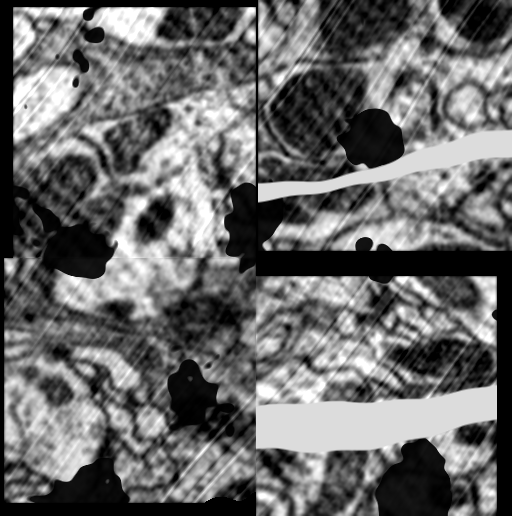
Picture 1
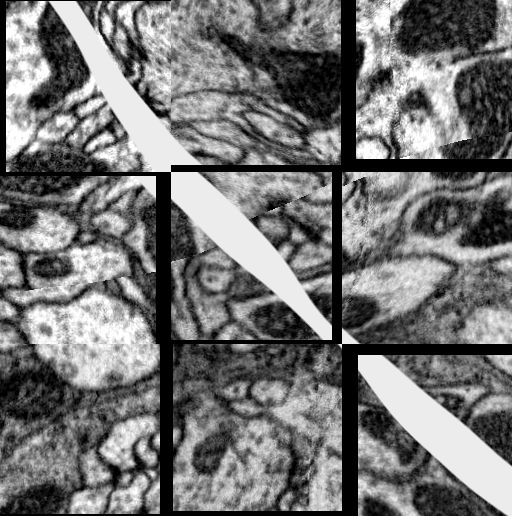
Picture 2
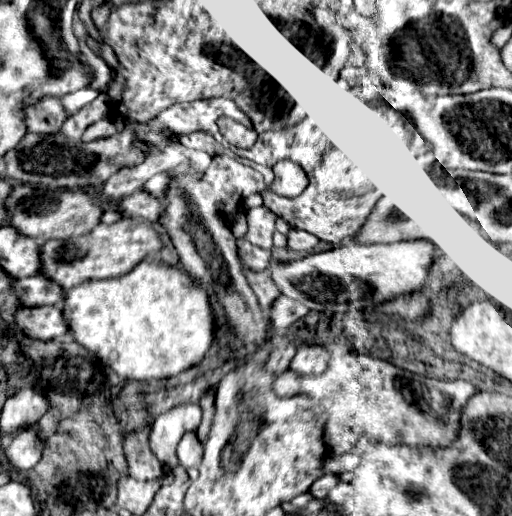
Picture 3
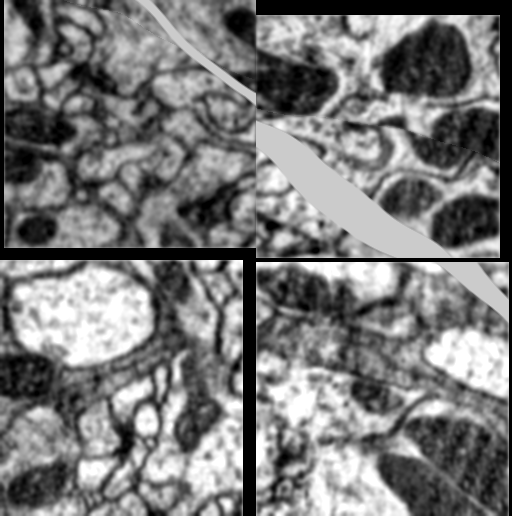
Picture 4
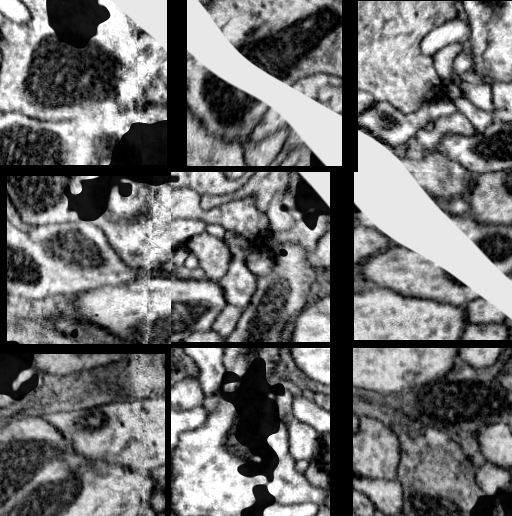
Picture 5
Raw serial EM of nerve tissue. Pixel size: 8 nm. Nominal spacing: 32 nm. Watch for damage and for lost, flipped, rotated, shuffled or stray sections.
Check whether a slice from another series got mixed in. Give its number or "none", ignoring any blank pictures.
none

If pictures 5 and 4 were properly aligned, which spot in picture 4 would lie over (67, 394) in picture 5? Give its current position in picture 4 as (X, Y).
(396, 367)

